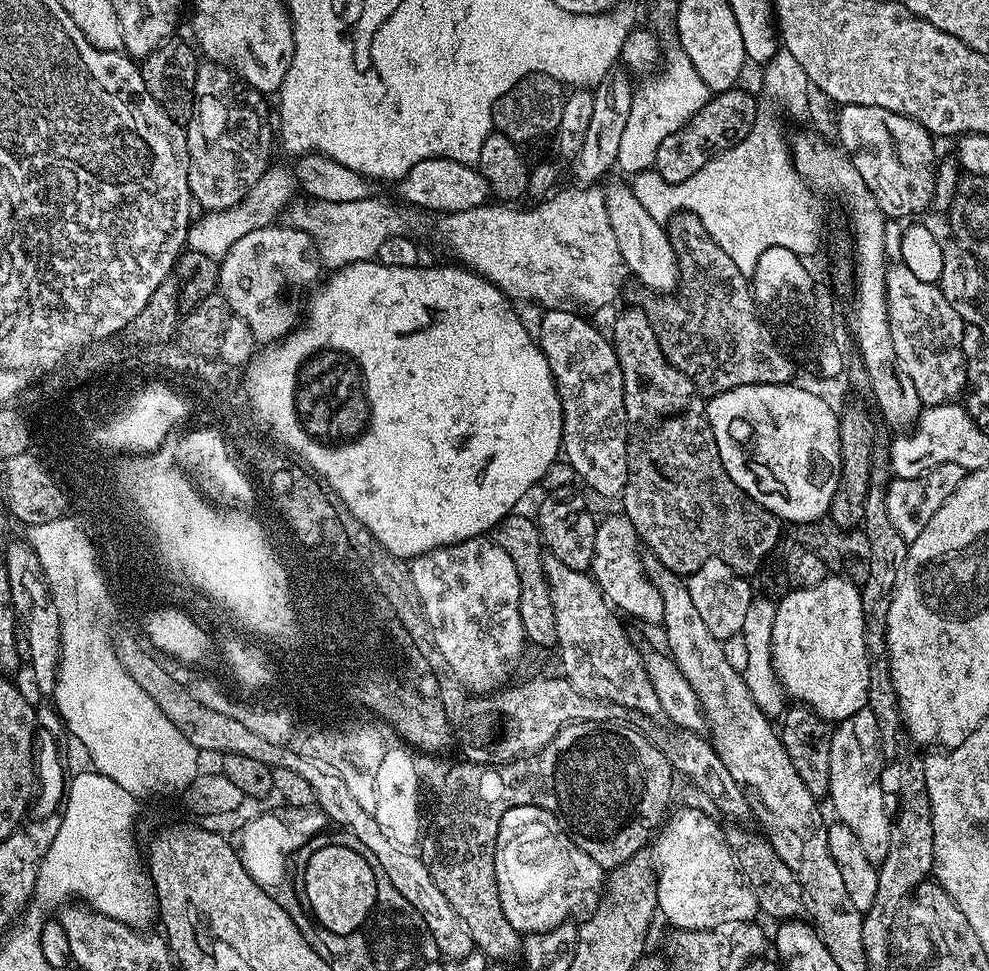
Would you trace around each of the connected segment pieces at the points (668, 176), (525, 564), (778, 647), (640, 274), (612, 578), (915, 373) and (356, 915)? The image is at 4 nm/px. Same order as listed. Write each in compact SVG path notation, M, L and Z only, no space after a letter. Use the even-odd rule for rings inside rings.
M737 86L727 92L715 93L686 126L674 130L662 146L658 146L658 154L654 165L656 171L667 184L686 182L686 178L693 176L706 162L710 162L718 153L734 147L742 142L754 126L758 115L756 100L748 92L743 92L743 87Z
M509 514L496 525L494 539L510 559L514 561L514 570L518 570L518 582L520 583L520 613L524 626L525 637L542 647L548 648L557 643L558 633L552 603L548 597L548 588L542 586L542 541L537 521L528 516L516 516Z
M829 574L818 586L788 590L776 604L772 665L785 693L796 699L793 701L803 702L824 720L839 722L865 708L868 702L868 651L860 588L842 575Z
M627 183L612 184L606 188L604 201L610 214L610 226L614 226L623 267L627 271L629 268L652 294L675 293L680 283L680 264L676 261L674 248L661 221L655 220L644 209Z
M617 514L606 520L601 519L596 525L596 556L590 572L596 587L604 593L613 609L619 610L625 617L633 616L636 620L660 626L664 623L662 598L648 578L645 561L636 557L636 544L638 548L638 537L626 516Z
M899 262L889 267L883 290L884 302L888 305L890 338L894 338L894 354L898 354L901 370L910 377L910 382L914 382L914 390L918 390L921 405L931 406L959 401L969 387L970 368L968 372L968 360L960 349L964 344L966 325L958 310L950 306L939 286L914 278L914 274L910 274L910 270L906 270L906 266Z
M324 844L309 858L304 872L302 868L303 899L315 923L319 927L321 924L325 933L337 932L344 936L347 932L356 932L376 905L376 868L363 851L352 848L344 844Z

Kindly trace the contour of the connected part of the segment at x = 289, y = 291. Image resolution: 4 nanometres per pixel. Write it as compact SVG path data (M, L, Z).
M265 226L242 234L219 261L220 273L216 276L218 296L227 311L235 319L245 320L253 337L268 340L264 342L279 342L297 327L296 295L300 288L315 285L321 279L312 239L302 230L283 227Z

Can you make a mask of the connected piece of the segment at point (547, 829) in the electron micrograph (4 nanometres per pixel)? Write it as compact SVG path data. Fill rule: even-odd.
M523 804L506 810L504 824L524 824L512 837L500 835L496 840L494 874L498 902L517 934L549 932L569 919L572 896L584 896L601 887L602 870L580 851L559 823L553 822L546 810L536 804Z

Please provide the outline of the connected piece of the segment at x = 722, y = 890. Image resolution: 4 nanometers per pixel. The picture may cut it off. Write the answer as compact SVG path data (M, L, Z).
M688 808L670 820L659 829L654 840L659 915L685 932L708 932L724 924L755 921L758 909L754 890L744 879L736 854L727 842L725 829L720 829L706 813L696 808Z

